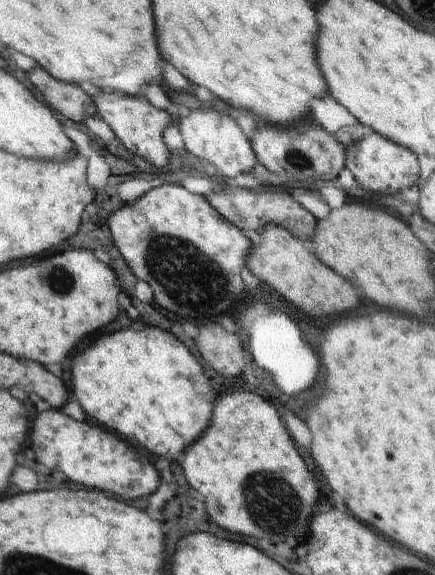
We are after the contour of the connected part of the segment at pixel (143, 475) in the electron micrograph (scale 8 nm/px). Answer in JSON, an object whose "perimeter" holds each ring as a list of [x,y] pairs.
{"perimeter":[[[52,408],[37,414],[31,431],[32,450],[38,462],[50,468],[52,472],[62,472],[70,480],[82,482],[86,488],[98,486],[100,490],[112,492],[122,500],[132,500],[150,496],[160,486],[160,474],[152,466],[152,462],[144,454],[140,454],[140,450],[128,446],[124,440],[100,426],[76,422],[60,409]]]}

